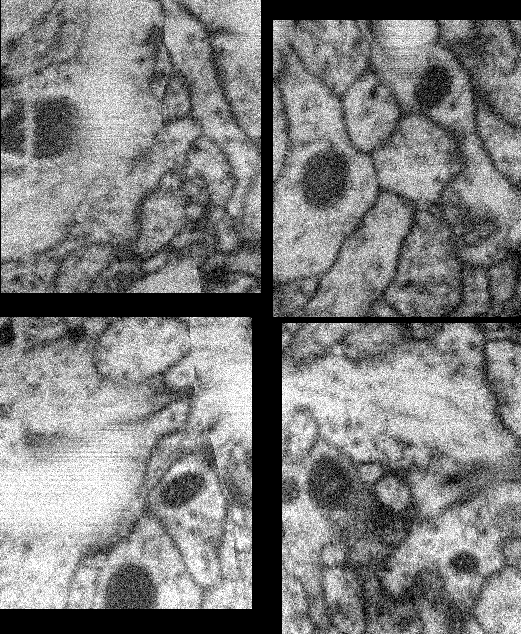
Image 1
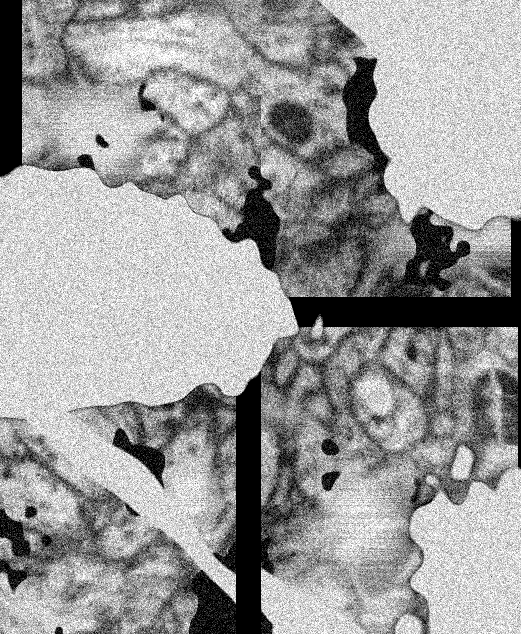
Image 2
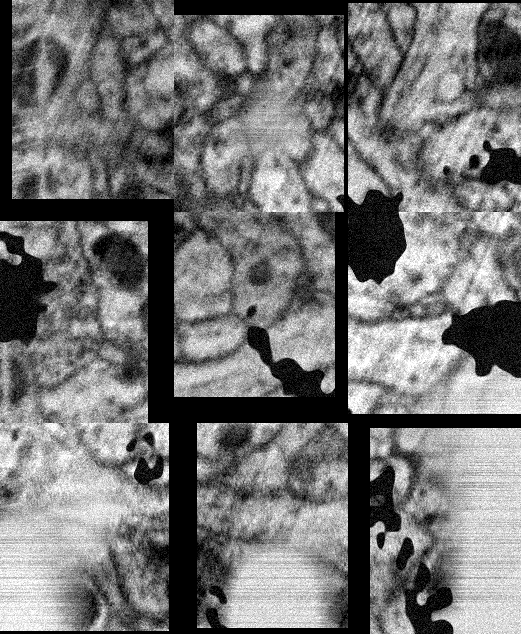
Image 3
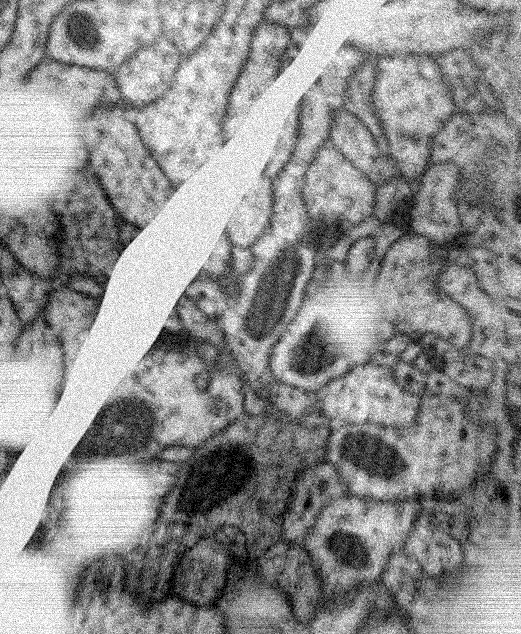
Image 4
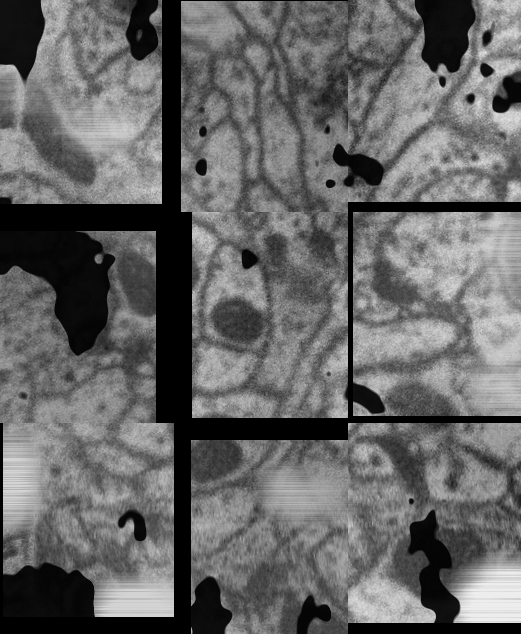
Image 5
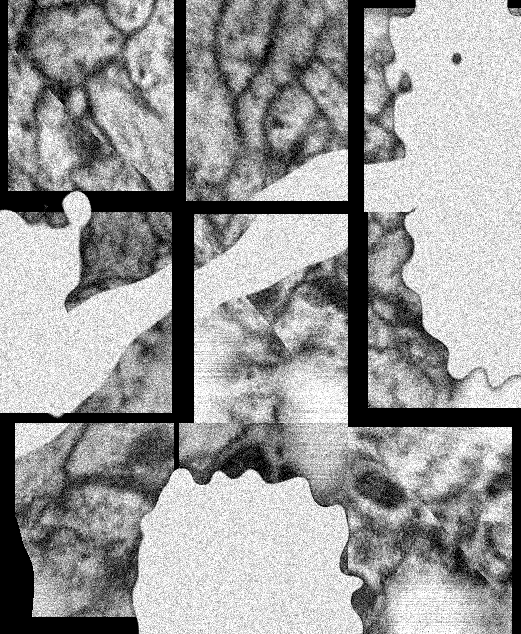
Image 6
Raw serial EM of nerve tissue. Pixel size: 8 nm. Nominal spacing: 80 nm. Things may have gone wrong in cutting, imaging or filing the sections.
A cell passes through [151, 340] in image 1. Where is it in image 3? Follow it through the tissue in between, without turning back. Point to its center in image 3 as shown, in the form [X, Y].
[207, 341]

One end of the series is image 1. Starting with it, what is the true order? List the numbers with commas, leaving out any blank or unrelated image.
1, 6, 4, 5, 2, 3

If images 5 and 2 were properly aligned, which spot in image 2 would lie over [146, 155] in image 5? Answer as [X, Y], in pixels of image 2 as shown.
[376, 468]

